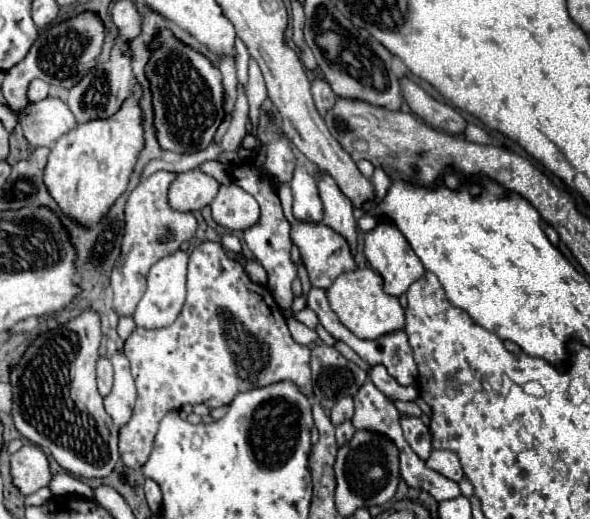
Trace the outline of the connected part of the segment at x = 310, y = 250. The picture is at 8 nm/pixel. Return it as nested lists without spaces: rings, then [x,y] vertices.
[[[296,223],[296,225],[292,225],[292,241],[300,249],[300,255],[304,259],[304,265],[308,269],[310,283],[314,287],[328,289],[330,283],[340,273],[354,271],[356,269],[356,261],[352,257],[352,251],[350,251],[348,241],[340,233],[336,233],[332,227],[324,225],[324,223]]]

